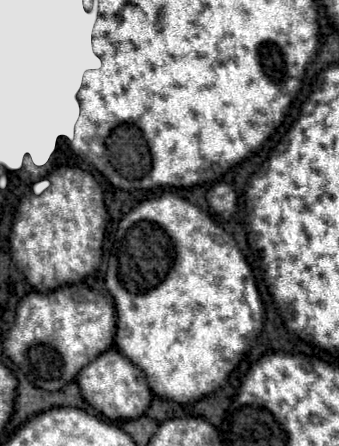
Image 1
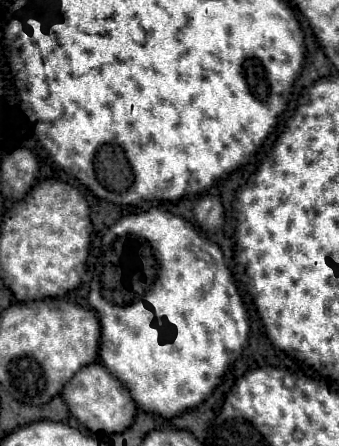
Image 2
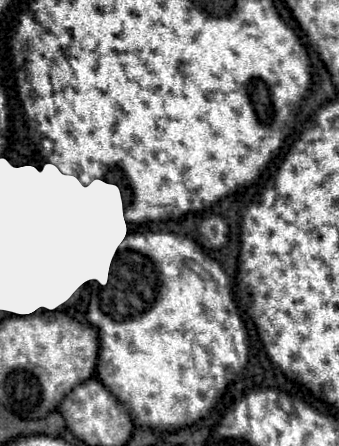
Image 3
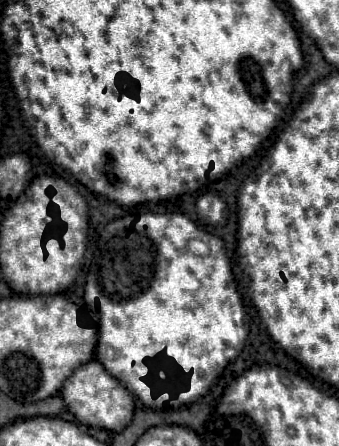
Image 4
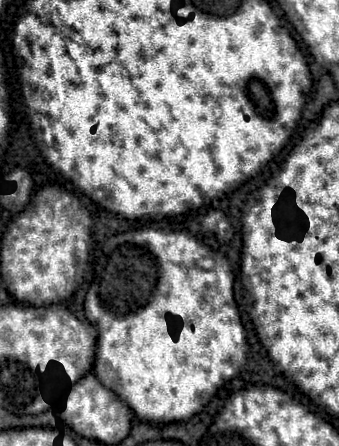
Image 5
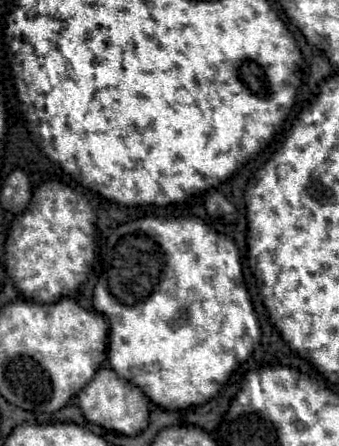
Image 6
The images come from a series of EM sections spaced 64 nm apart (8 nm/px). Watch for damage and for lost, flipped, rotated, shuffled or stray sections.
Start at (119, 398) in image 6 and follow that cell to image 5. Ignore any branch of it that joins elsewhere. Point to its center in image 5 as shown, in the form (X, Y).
(93, 412)

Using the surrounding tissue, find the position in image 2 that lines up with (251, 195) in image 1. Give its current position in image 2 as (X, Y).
(236, 210)

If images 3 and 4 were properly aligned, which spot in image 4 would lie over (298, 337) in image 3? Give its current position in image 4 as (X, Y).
(298, 315)

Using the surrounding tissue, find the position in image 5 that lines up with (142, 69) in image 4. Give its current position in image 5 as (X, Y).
(152, 86)

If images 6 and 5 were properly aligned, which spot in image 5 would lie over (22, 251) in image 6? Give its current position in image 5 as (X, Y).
(15, 252)

